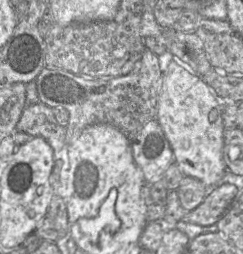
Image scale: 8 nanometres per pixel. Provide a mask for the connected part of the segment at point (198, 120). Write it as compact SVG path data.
M176 57L163 73L156 120L172 148L174 162L183 174L200 180L209 190L214 188L222 180L226 168L221 106L203 78Z

